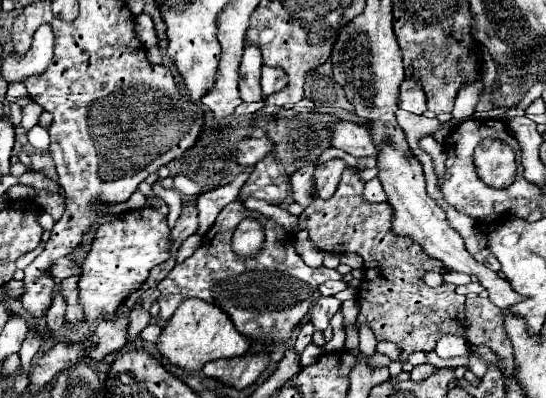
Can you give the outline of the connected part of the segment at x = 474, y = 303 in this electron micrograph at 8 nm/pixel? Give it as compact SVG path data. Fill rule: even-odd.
M480 293L476 297L466 299L466 335L468 343L488 345L502 361L502 373L514 375L514 357L512 343L506 337L502 313L488 301L488 293Z

